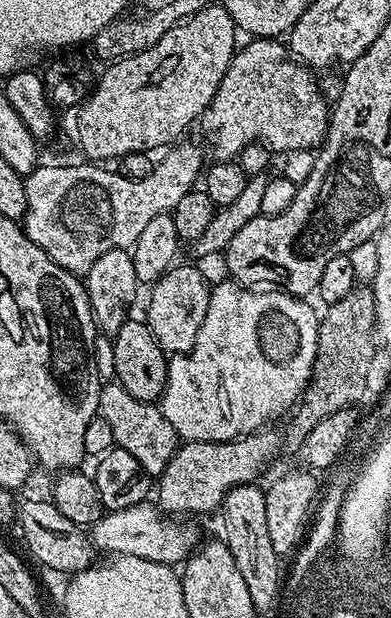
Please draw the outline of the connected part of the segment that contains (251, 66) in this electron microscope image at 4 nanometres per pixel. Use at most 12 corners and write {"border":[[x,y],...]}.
{"border":[[277,38],[237,48],[202,114],[214,159],[322,146],[328,99]]}

